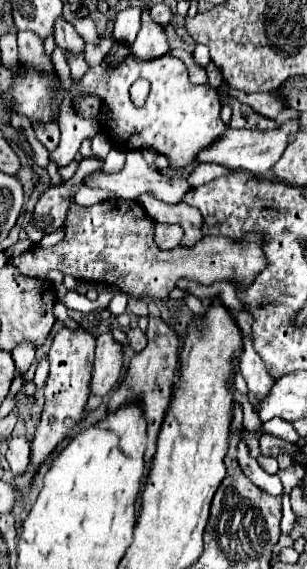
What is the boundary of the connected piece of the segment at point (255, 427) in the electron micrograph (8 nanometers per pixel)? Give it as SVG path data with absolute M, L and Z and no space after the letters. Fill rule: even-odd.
M233 389L233 399L239 403L243 408L243 423L242 425L252 433L257 433L261 429L261 423L257 415L253 412L251 403L248 397L245 397L243 393L239 393L237 389Z

